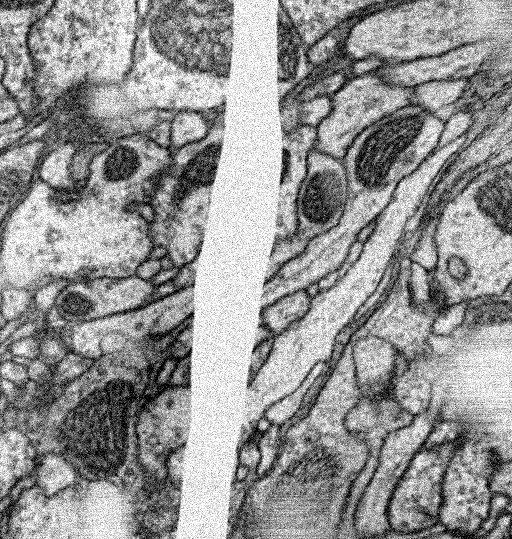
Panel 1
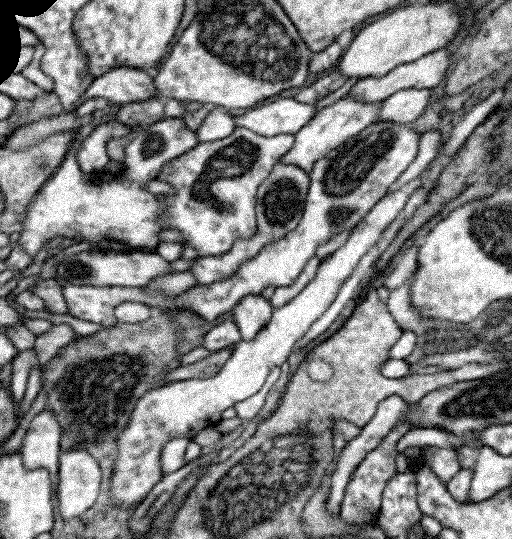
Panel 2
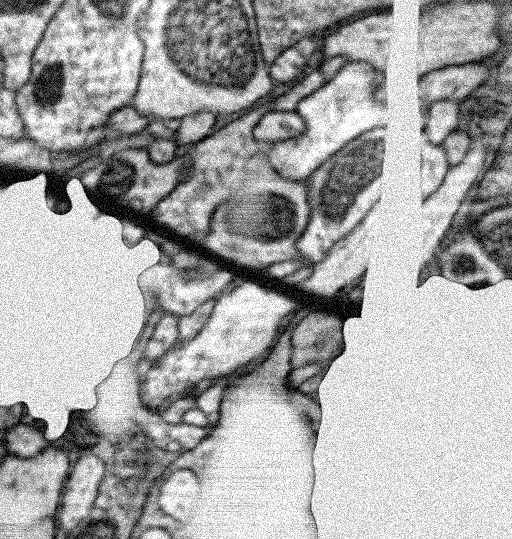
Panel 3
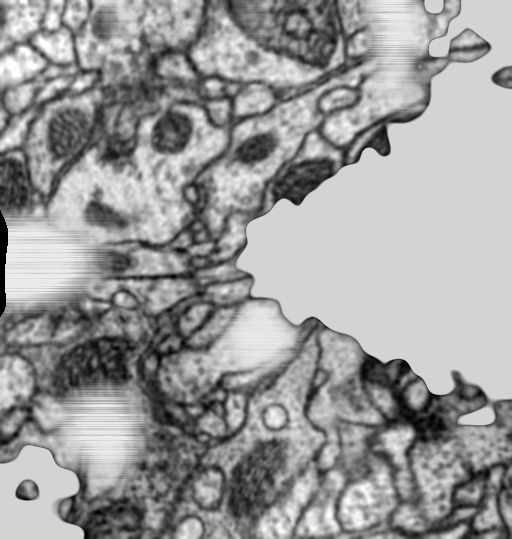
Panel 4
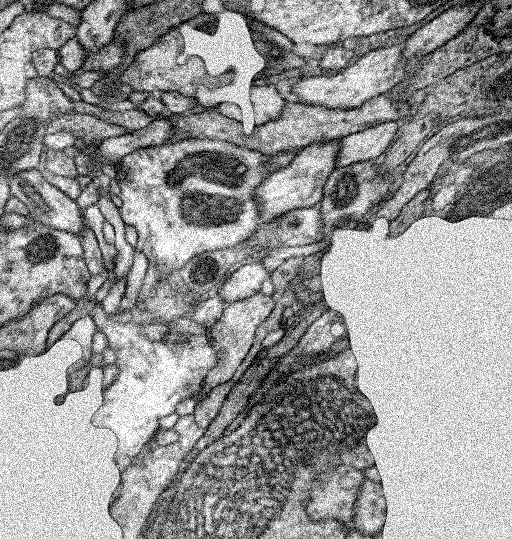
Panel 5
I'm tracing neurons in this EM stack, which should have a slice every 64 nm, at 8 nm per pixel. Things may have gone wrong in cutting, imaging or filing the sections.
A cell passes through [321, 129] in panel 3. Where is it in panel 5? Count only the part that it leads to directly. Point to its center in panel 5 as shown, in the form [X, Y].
[299, 188]

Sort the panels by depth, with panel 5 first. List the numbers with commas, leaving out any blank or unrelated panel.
5, 2, 1, 4, 3

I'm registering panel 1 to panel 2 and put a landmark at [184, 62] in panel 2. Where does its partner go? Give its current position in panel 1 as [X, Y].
[143, 68]

